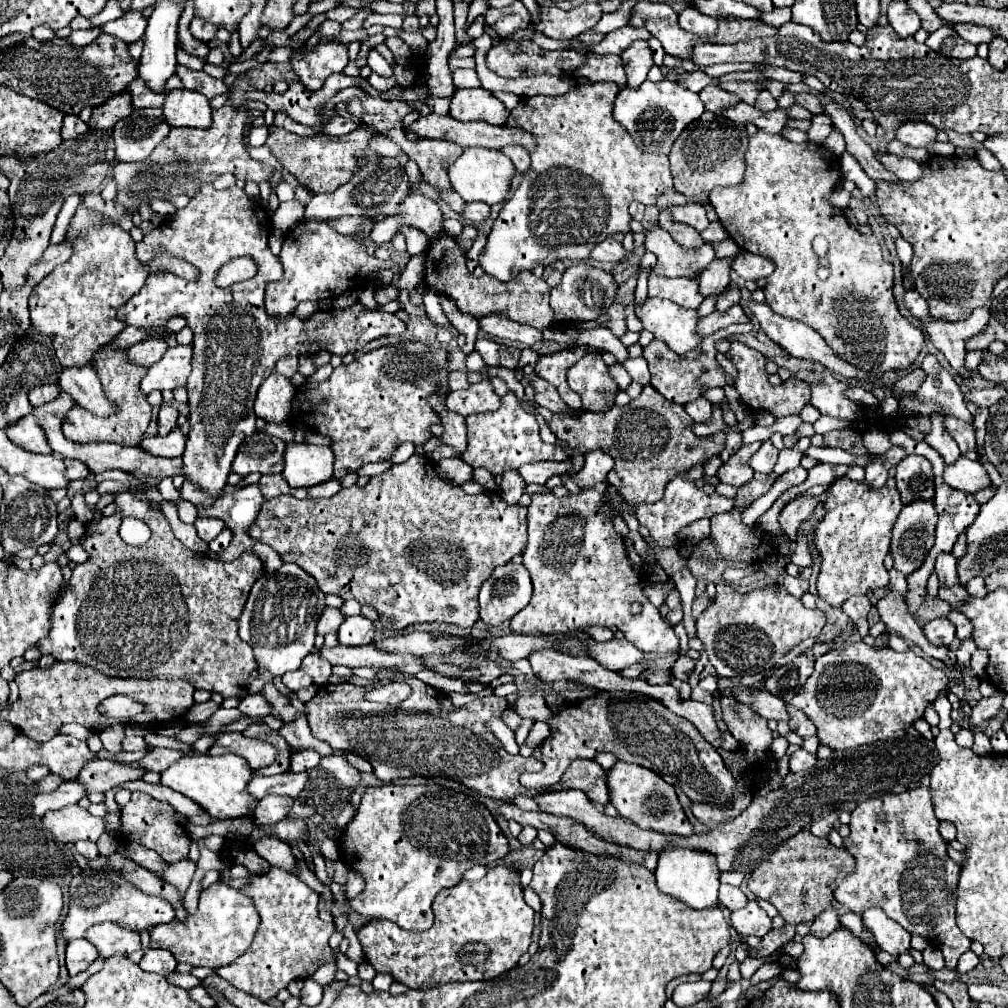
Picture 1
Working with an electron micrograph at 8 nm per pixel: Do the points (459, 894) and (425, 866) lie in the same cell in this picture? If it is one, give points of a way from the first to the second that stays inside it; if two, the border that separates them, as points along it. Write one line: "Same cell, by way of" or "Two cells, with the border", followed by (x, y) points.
Two cells, with the border (419, 932), (428, 931), (433, 925), (435, 919), (432, 909), (434, 899), (443, 890), (453, 887), (463, 880)

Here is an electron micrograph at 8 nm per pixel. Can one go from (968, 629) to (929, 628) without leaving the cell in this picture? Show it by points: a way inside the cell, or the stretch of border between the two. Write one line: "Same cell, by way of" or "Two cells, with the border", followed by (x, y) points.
Two cells, with the border (946, 617), (956, 624), (957, 640)

